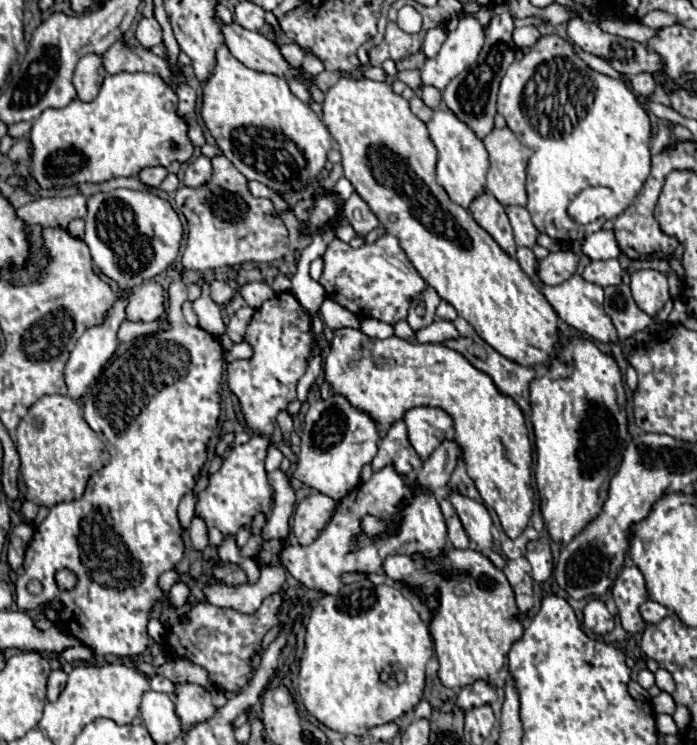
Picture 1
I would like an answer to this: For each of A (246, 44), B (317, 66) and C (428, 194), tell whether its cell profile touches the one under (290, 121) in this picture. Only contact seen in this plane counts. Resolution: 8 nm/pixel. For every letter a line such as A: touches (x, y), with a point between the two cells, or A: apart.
A: touches (251, 67)
B: apart
C: touches (328, 130)

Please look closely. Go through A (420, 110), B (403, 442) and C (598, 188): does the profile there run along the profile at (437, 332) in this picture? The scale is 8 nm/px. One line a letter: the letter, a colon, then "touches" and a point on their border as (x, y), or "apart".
A: apart
B: apart
C: apart

